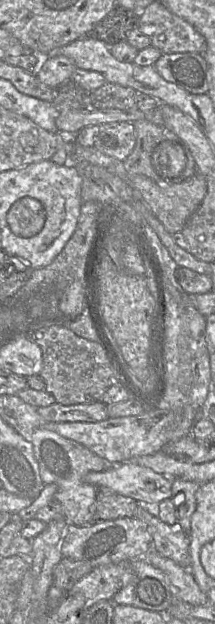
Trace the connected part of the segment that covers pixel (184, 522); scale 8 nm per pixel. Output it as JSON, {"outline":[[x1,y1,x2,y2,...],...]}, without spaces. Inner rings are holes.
{"outline":[[181,478,172,479,171,497,160,502,154,510,159,519,190,535,191,517,196,509,196,491,199,483]]}

